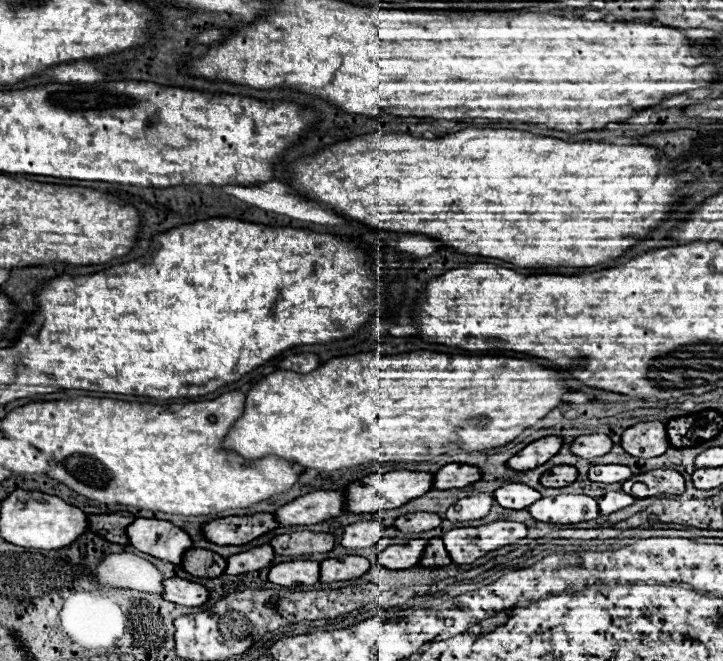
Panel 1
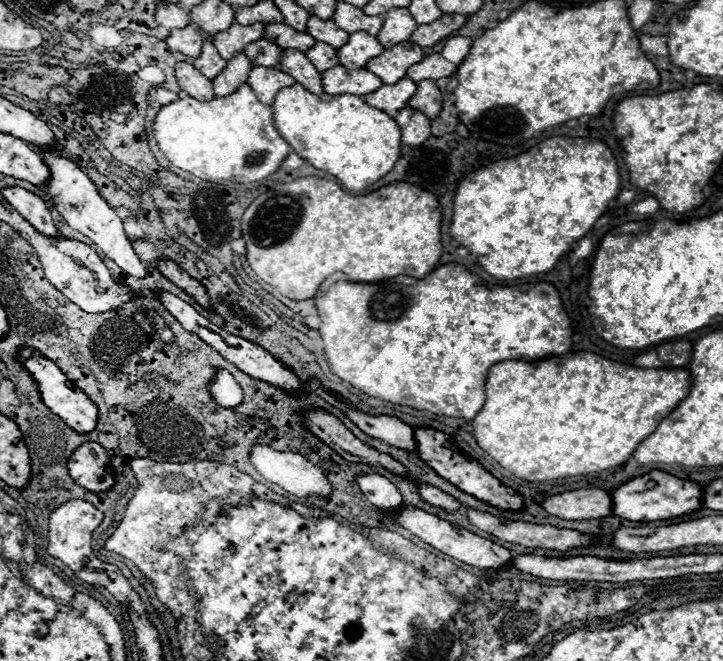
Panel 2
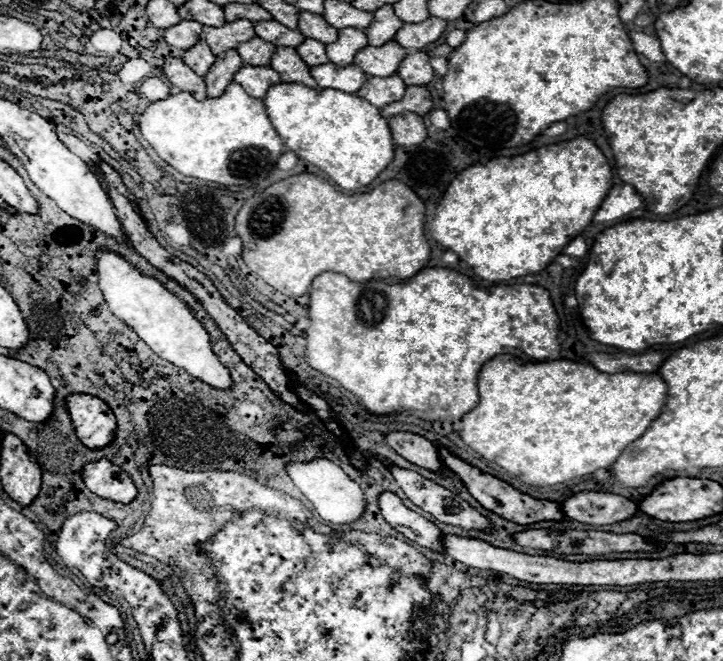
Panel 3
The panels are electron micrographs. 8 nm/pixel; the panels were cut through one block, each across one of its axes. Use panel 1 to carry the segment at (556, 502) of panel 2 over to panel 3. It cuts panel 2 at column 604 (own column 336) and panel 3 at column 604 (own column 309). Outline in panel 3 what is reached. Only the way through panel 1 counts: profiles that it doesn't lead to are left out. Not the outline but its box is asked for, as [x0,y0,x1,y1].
[562,492,638,524]

